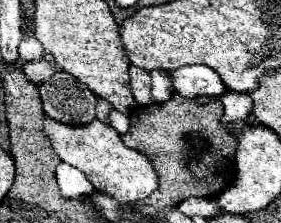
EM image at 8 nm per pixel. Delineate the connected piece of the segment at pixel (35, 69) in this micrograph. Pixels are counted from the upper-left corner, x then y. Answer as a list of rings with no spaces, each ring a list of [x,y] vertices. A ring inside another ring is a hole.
[[[39,59],[39,61],[29,61],[29,63],[23,63],[23,71],[25,75],[29,77],[29,81],[33,81],[35,85],[41,85],[43,81],[47,81],[51,75],[55,75],[59,69],[55,63],[49,63],[45,59]]]

